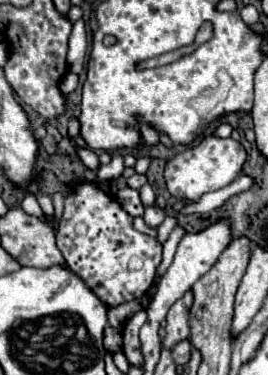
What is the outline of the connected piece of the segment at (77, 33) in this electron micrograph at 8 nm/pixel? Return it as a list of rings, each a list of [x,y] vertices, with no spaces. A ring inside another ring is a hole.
[[[82,19],[74,23],[70,45],[68,45],[68,67],[72,73],[80,73],[84,69],[86,58],[86,28]]]

